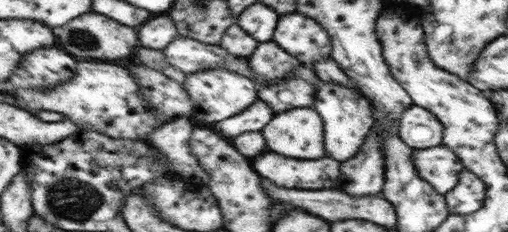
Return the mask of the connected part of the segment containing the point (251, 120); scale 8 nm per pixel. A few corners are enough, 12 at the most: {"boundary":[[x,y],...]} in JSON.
{"boundary":[[264,101],[212,125],[234,139],[246,131],[262,131],[274,111]]}

